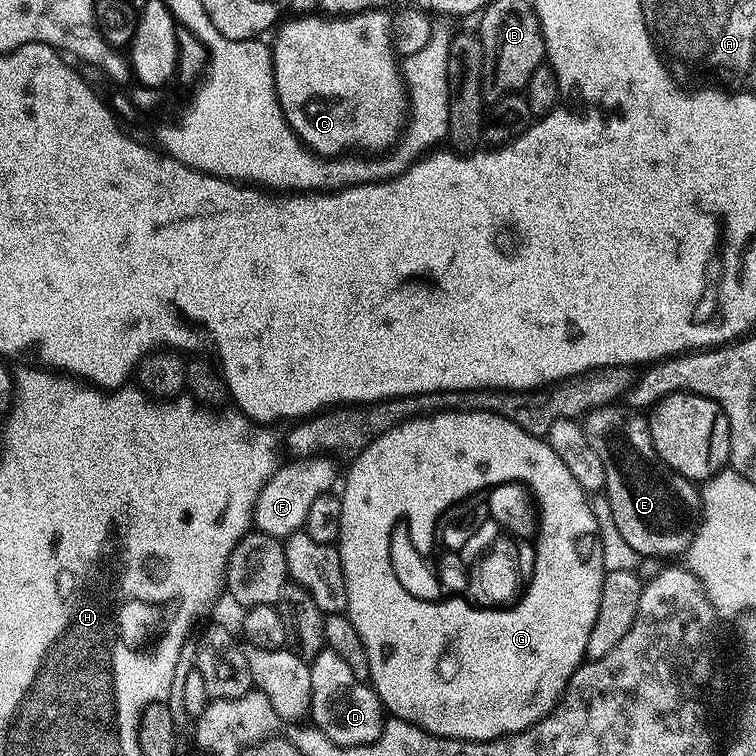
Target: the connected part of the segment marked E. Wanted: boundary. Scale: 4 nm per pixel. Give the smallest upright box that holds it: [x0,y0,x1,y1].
[582,402,700,558]

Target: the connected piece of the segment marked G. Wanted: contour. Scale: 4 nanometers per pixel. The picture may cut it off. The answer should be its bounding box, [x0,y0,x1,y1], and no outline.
[338,412,605,740]

